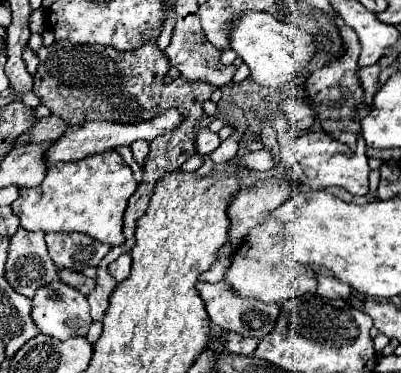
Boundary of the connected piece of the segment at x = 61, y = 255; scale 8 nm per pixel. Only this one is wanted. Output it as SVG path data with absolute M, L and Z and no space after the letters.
M47 233L45 241L55 267L71 271L83 271L85 267L99 263L111 249L83 233Z

